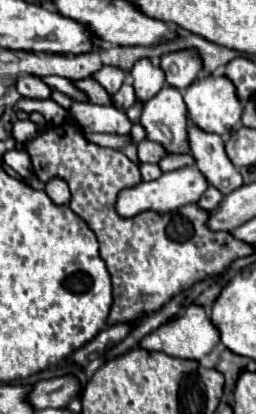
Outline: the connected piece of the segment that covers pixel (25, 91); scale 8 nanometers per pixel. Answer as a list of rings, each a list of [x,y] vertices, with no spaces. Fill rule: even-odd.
[[[30,74],[16,78],[16,90],[24,98],[38,98],[38,100],[50,98],[50,92],[52,92],[50,86],[46,86],[38,76],[30,76]]]

